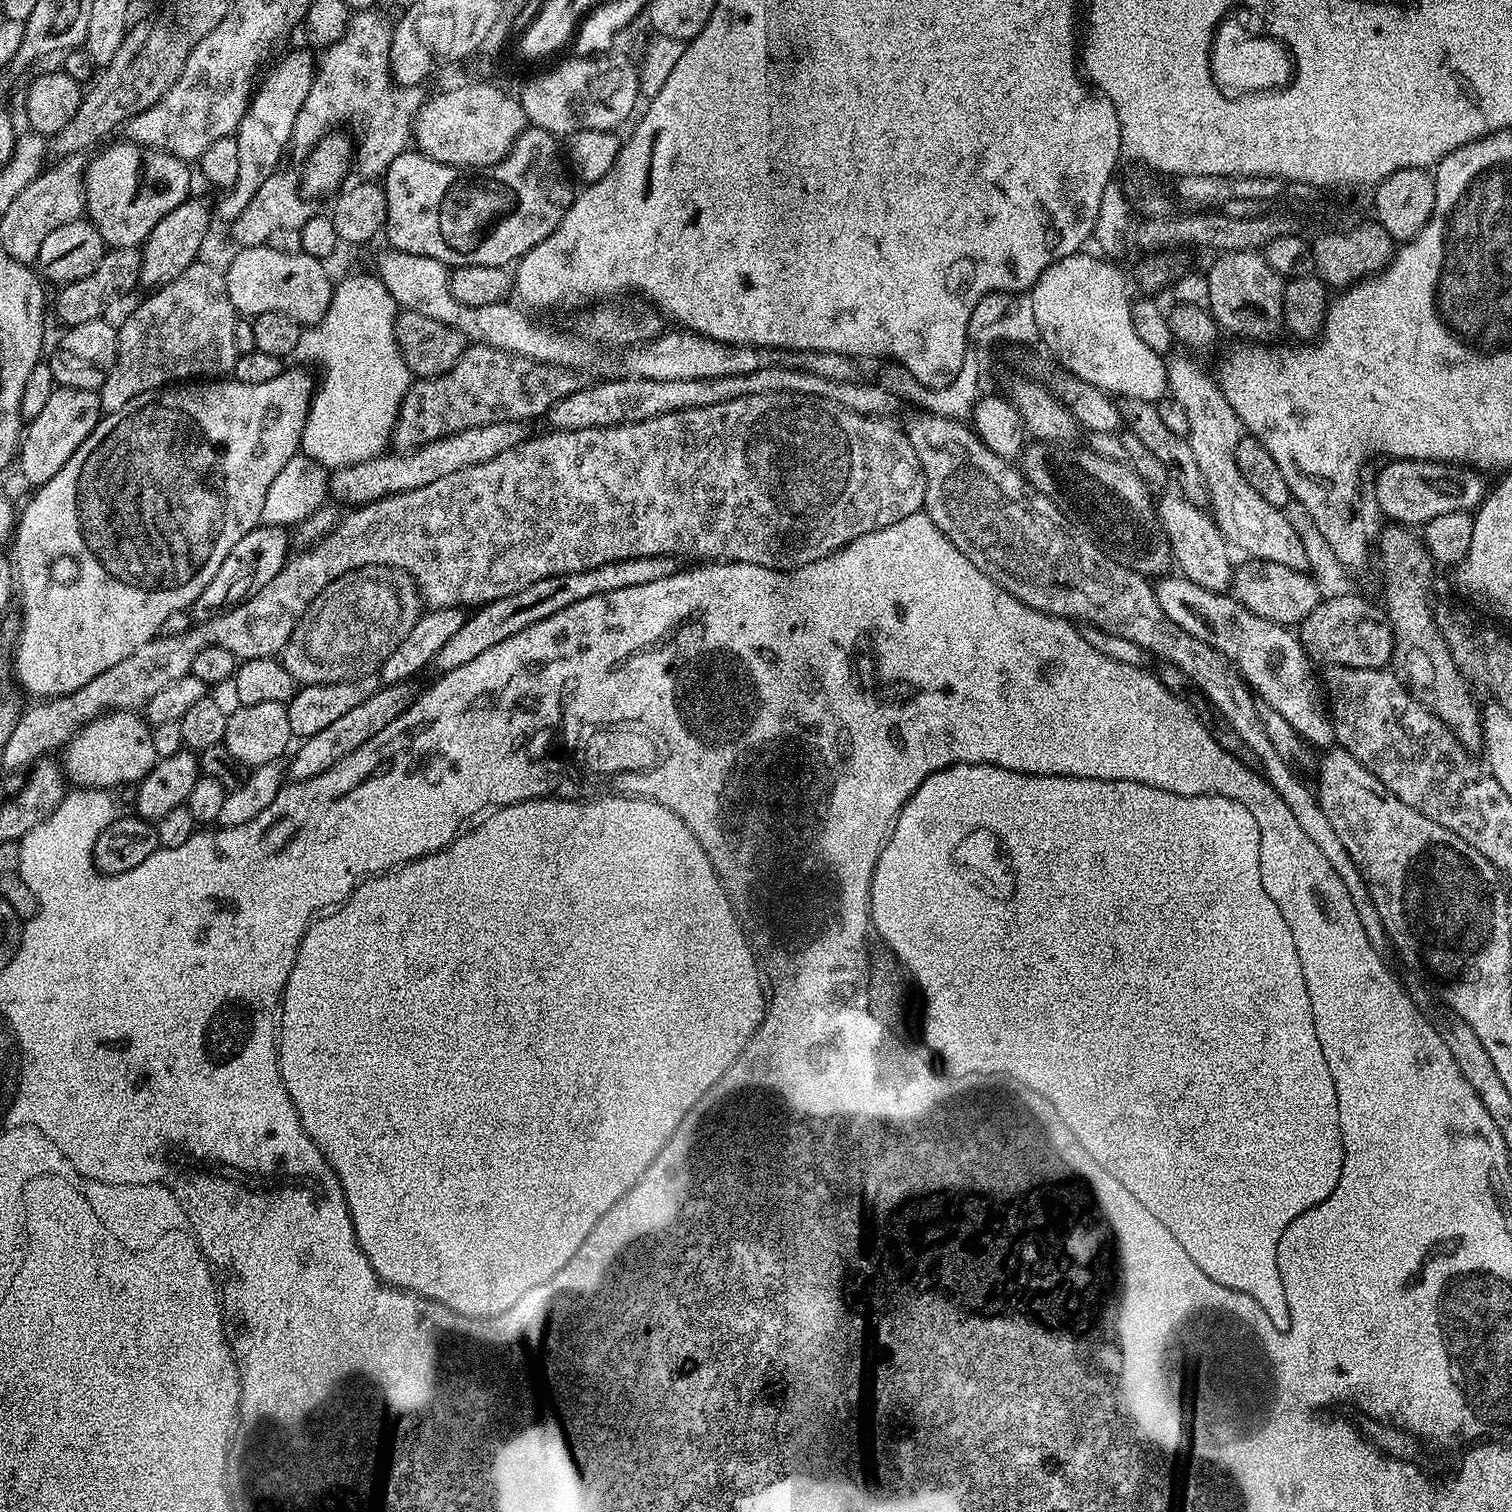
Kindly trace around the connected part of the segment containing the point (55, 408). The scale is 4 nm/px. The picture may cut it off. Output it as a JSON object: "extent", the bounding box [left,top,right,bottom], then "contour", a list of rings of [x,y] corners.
{"extent":[18,387,102,488],"contour":[[[57,387],[38,417],[29,421],[18,449],[23,478],[37,488],[54,478],[100,420],[102,409],[97,391]]]}

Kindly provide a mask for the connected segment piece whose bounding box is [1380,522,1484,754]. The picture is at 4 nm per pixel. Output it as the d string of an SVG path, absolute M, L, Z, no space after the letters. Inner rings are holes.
M1385 523L1380 532L1380 568L1384 571L1384 601L1388 624L1392 628L1390 668L1414 699L1441 719L1454 738L1472 754L1482 748L1481 707L1472 698L1469 681L1454 662L1450 646L1436 621L1432 604L1432 579L1438 571L1423 539L1411 527Z

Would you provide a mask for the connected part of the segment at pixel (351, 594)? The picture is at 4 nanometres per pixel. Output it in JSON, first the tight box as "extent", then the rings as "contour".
{"extent":[282,566,422,685],"contour":[[[366,566],[342,574],[310,602],[286,642],[282,662],[297,685],[333,684],[379,673],[386,658],[414,630],[422,601],[412,576],[401,568]]]}

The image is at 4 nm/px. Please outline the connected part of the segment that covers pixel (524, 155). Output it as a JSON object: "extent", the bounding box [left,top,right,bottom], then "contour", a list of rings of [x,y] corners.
{"extent":[382,126,573,269],"contour":[[[535,126],[525,127],[524,133],[516,139],[506,158],[485,168],[459,168],[453,164],[434,162],[434,158],[419,150],[398,154],[398,158],[390,162],[382,177],[382,187],[386,194],[384,232],[388,236],[388,244],[406,254],[437,259],[453,269],[462,266],[498,268],[519,261],[530,249],[538,246],[538,242],[554,234],[562,222],[565,210],[572,205],[573,181],[562,159],[561,145],[559,148],[556,143],[558,140],[553,133]]]}

